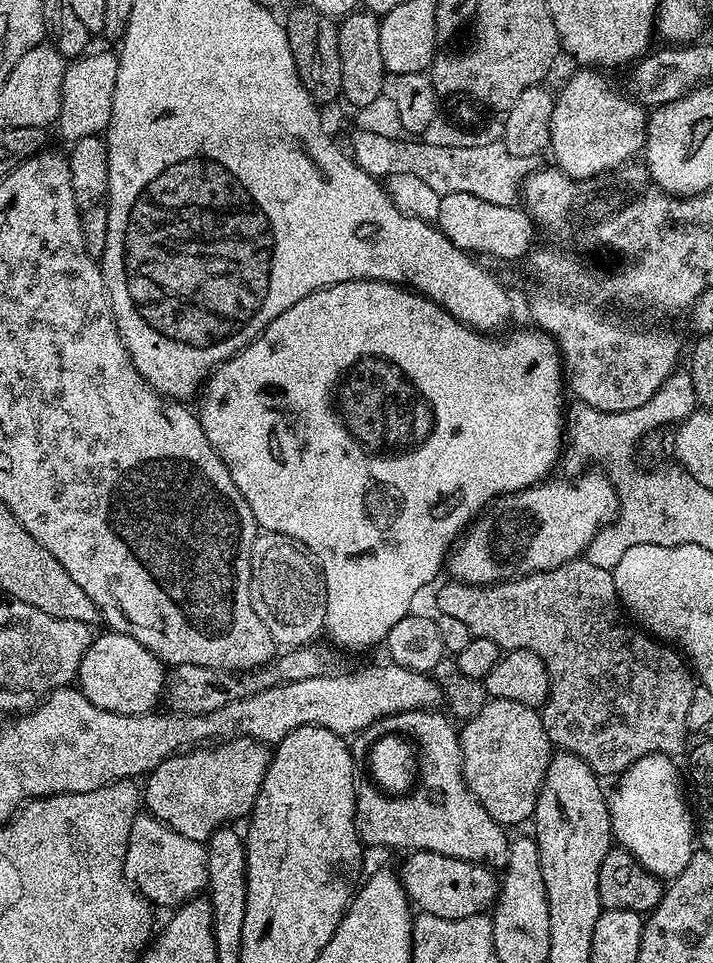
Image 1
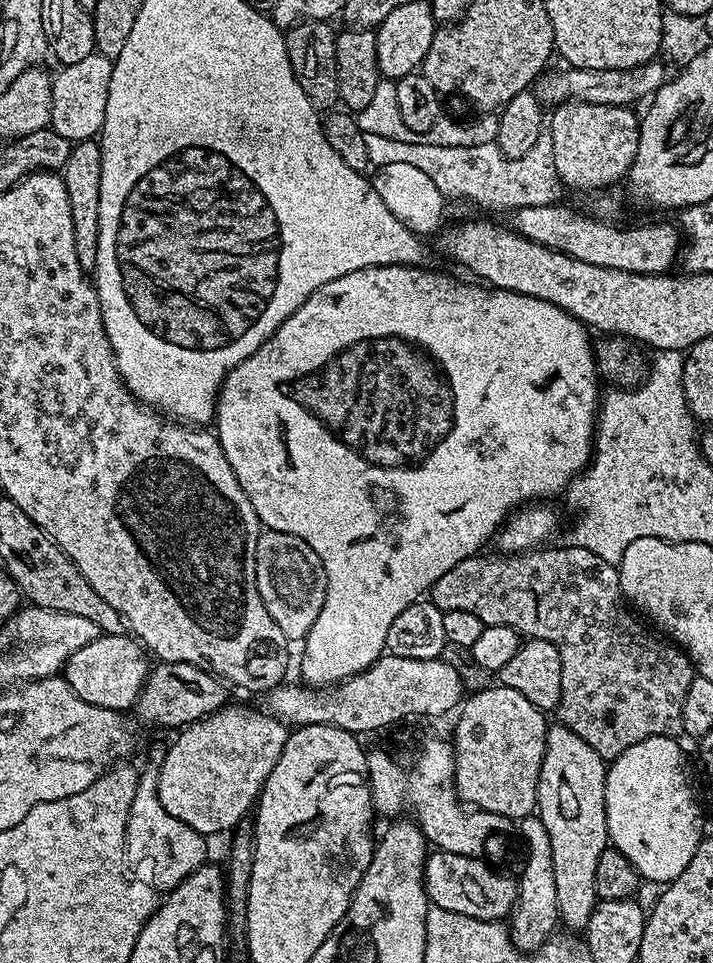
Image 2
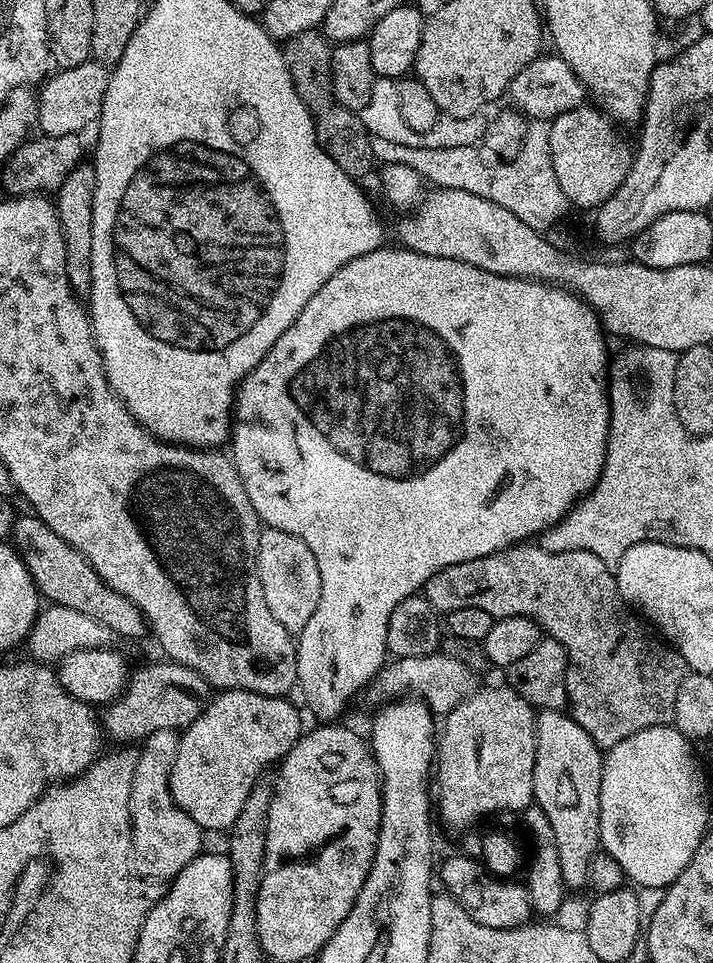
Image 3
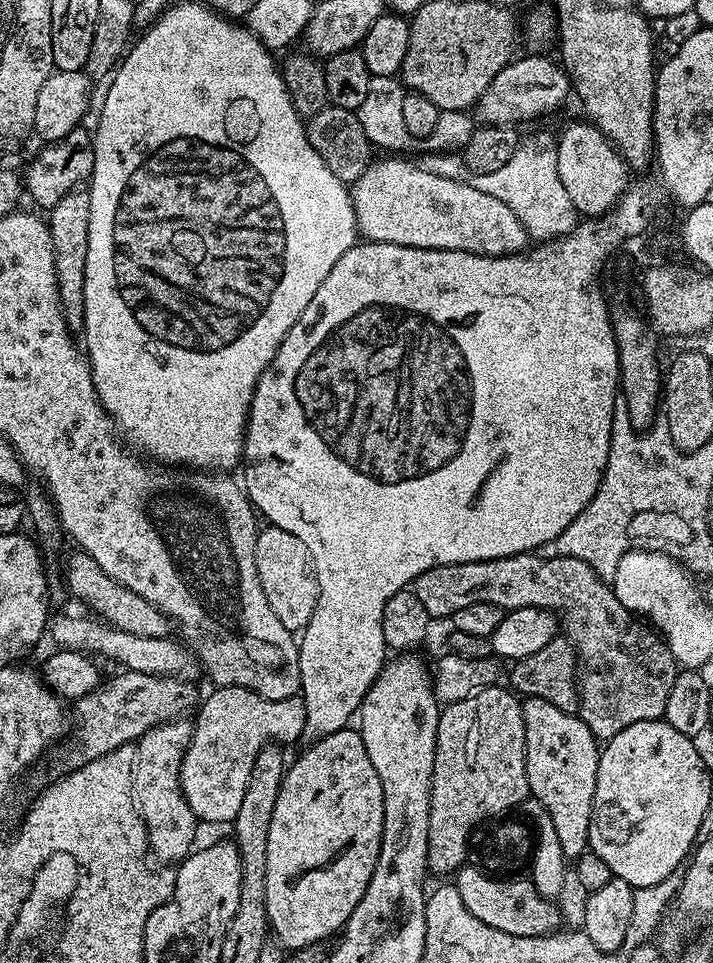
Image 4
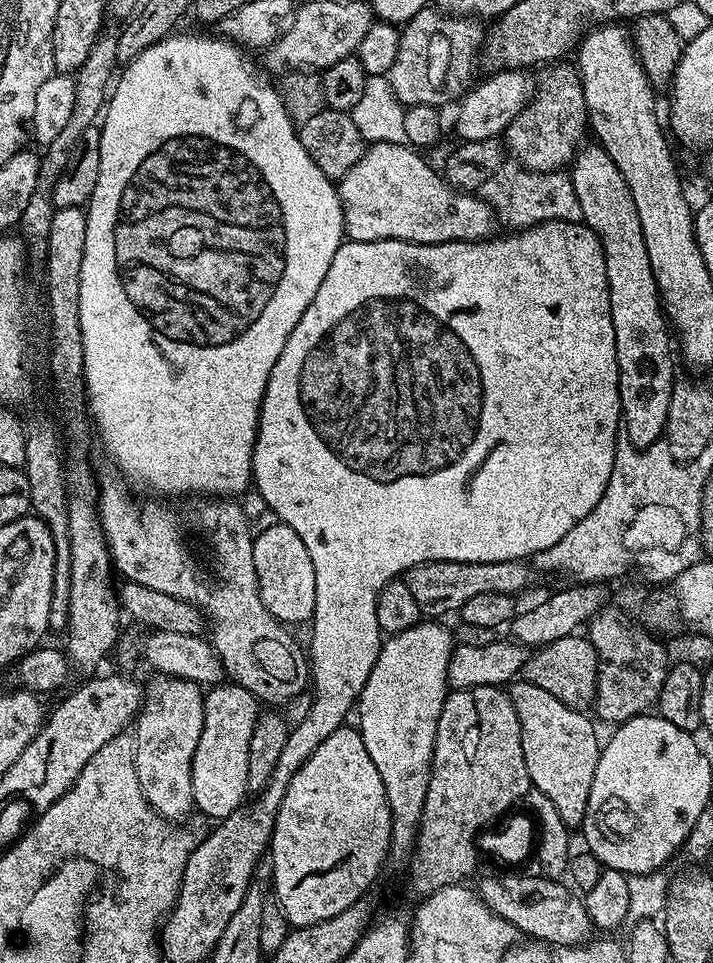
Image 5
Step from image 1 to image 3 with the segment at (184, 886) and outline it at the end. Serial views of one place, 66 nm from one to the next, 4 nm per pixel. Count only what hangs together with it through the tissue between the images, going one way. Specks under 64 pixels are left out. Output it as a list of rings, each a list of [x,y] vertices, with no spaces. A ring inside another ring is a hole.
[[[177,729],[154,730],[154,734],[139,745],[140,753],[135,753],[132,785],[128,787],[128,813],[132,816],[131,855],[134,860],[136,856],[137,862],[149,872],[149,877],[160,882],[171,881],[173,876],[190,866],[193,858],[205,847],[205,829],[200,828],[188,812],[179,808],[170,790],[172,767],[174,758],[178,758],[179,745],[180,732]]]

